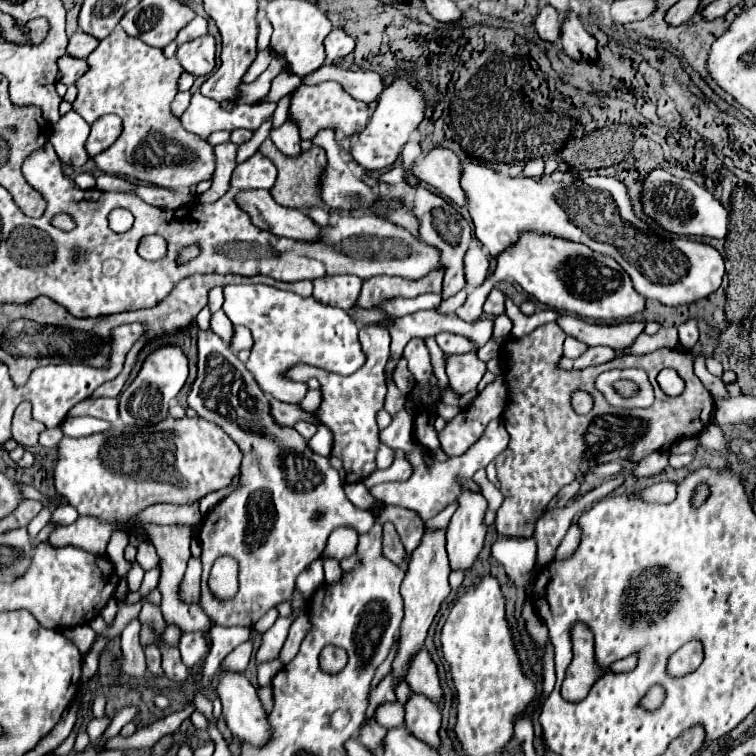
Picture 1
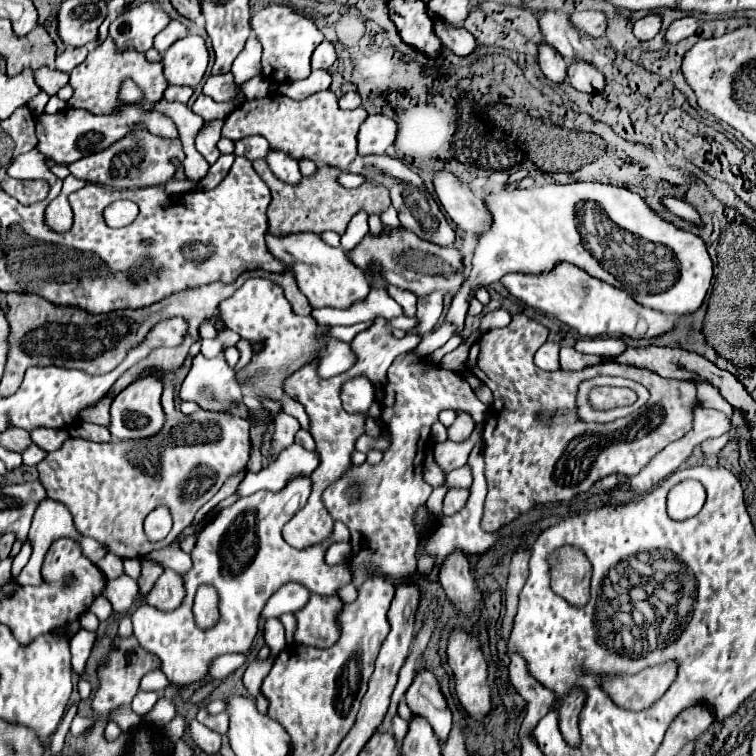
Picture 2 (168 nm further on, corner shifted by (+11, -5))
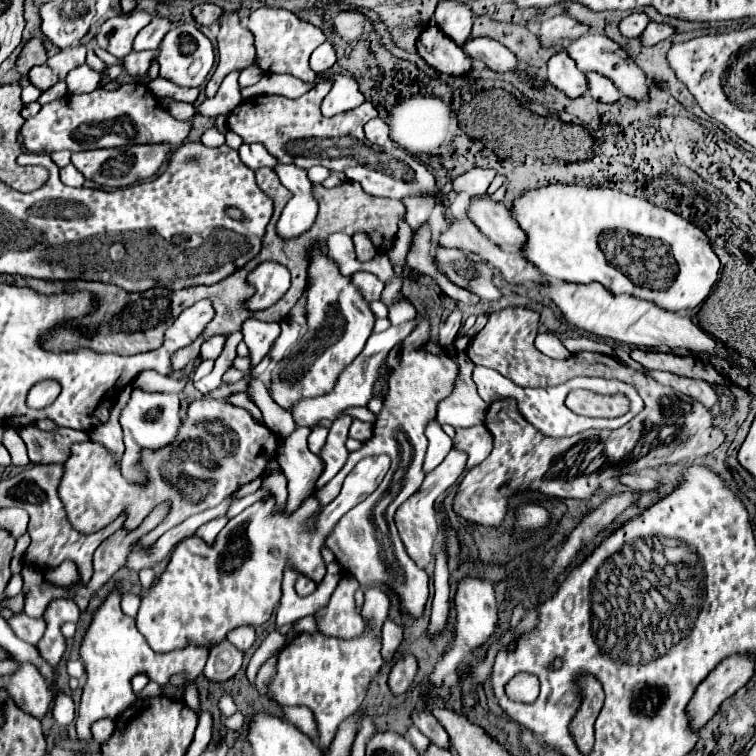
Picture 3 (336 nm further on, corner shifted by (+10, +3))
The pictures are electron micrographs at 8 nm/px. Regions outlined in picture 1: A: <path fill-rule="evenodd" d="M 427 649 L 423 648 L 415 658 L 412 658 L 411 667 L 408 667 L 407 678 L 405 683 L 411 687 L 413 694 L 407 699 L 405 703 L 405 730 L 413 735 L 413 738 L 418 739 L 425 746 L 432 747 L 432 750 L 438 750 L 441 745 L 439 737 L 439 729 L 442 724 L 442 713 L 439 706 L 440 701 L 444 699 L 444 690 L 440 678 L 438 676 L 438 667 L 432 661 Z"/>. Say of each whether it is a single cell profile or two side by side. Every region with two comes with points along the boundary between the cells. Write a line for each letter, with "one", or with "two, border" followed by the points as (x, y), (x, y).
A: two, border (413, 693), (419, 693), (438, 704)

